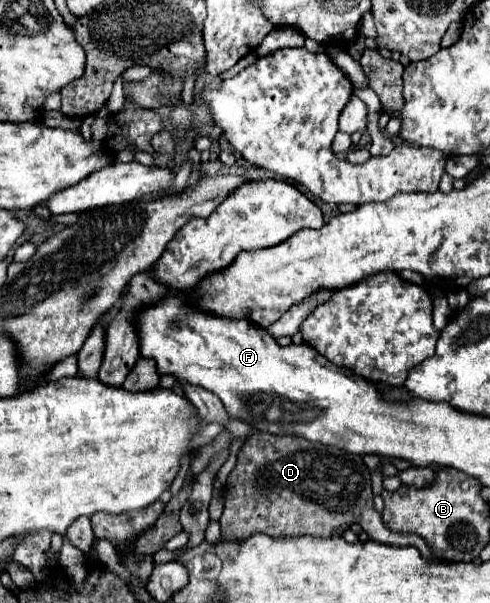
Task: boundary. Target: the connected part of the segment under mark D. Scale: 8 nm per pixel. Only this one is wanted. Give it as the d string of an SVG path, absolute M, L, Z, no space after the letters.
M254 432L238 452L238 462L228 476L224 488L224 514L220 516L222 538L244 540L254 532L262 532L274 538L288 536L318 536L330 538L332 532L346 524L360 524L362 530L376 542L388 546L416 546L424 558L436 560L430 546L416 534L392 532L384 526L380 512L374 508L374 494L370 488L370 470L362 456L344 452L334 446L314 444L298 436L274 436L268 432Z

